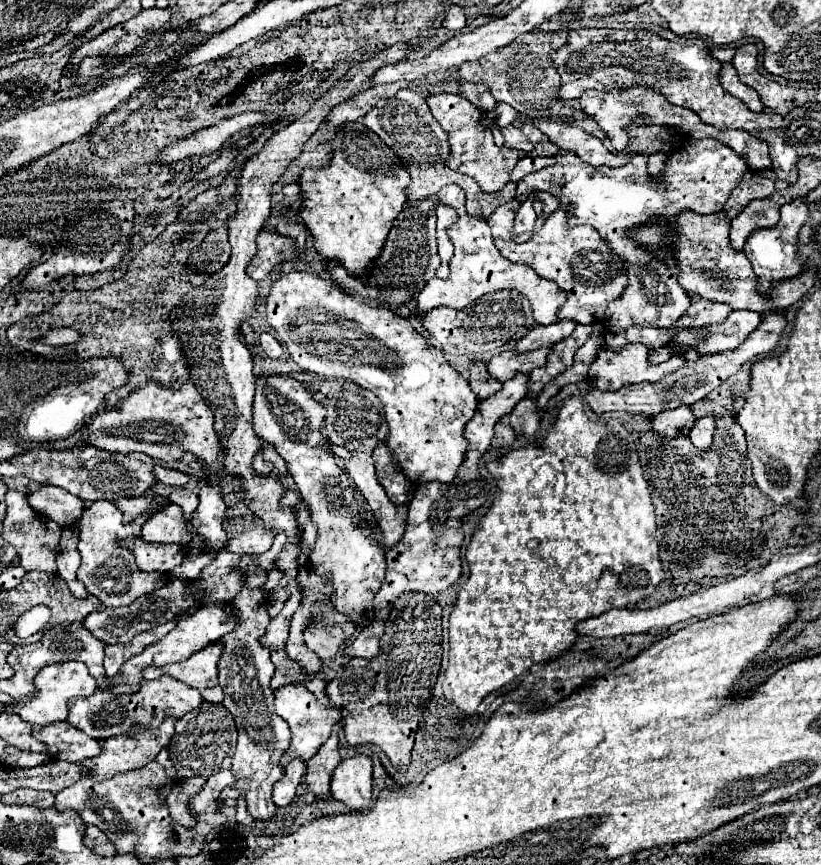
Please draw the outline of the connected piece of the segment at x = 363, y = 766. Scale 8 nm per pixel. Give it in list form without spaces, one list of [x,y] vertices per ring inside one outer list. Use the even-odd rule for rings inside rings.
[[[365,755],[343,759],[331,777],[331,795],[349,811],[371,807],[373,763]]]

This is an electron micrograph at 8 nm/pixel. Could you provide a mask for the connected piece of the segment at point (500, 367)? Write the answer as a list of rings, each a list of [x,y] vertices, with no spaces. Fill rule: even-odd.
[[[543,347],[537,351],[527,351],[527,353],[505,351],[505,353],[495,355],[487,363],[487,371],[491,377],[495,377],[501,383],[515,377],[515,373],[527,373],[529,375],[531,369],[547,365],[547,353],[549,351],[551,351],[549,347]]]

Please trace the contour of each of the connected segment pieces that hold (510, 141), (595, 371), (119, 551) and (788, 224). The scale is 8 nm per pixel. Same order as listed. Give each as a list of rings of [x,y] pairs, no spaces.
[[[507,125],[507,127],[503,129],[503,137],[505,137],[505,145],[507,145],[507,147],[519,149],[519,151],[523,151],[523,153],[533,151],[533,145],[529,143],[529,139],[527,139],[517,127],[513,127],[513,125]]]
[[[629,343],[623,347],[623,351],[619,353],[613,353],[607,345],[599,349],[599,355],[597,359],[593,361],[591,369],[589,369],[589,383],[597,389],[603,389],[603,391],[615,391],[619,389],[621,385],[625,383],[639,383],[639,381],[661,381],[667,373],[673,373],[675,369],[683,367],[685,361],[681,357],[671,357],[669,361],[665,363],[659,363],[659,365],[651,365],[649,361],[649,347],[643,345],[643,343]]]
[[[95,501],[83,511],[83,517],[79,519],[79,553],[81,553],[81,567],[77,571],[77,579],[87,587],[87,591],[105,607],[125,607],[131,605],[137,597],[147,595],[159,587],[165,585],[167,575],[163,573],[143,573],[135,565],[135,555],[119,545],[121,539],[127,537],[139,537],[141,527],[147,521],[147,513],[141,513],[131,523],[123,523],[121,509],[111,501]]]
[[[793,199],[791,203],[781,207],[781,219],[775,227],[769,229],[757,229],[753,231],[745,241],[745,255],[753,265],[755,275],[759,277],[759,291],[765,293],[773,281],[795,277],[803,271],[803,263],[799,257],[799,199]]]

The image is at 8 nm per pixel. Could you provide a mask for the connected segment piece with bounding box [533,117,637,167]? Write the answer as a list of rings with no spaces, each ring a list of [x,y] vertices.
[[[545,117],[545,119],[533,119],[533,125],[541,129],[559,149],[575,151],[583,161],[589,165],[607,165],[607,167],[621,167],[629,161],[629,157],[635,157],[637,153],[613,153],[601,147],[599,137],[579,129],[577,125],[571,125],[571,121],[559,121],[559,117]]]

